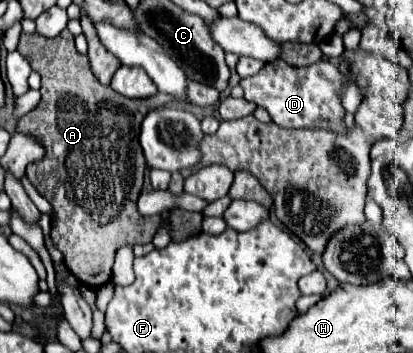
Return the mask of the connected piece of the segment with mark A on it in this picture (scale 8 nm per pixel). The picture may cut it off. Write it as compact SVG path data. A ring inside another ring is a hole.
M68 30L58 34L56 38L44 38L38 34L24 34L18 42L18 52L26 56L32 70L40 74L42 78L42 100L38 108L20 118L16 122L16 132L34 136L46 150L44 158L32 164L32 174L28 174L30 182L40 190L40 194L50 202L54 220L52 220L52 242L62 252L66 268L82 282L88 284L90 290L98 292L102 284L110 282L112 276L112 264L116 258L116 252L122 246L136 246L152 242L158 228L168 228L172 242L182 242L194 234L200 234L202 226L202 214L200 212L176 212L170 214L170 218L162 220L162 216L150 216L144 218L138 214L136 202L144 184L144 172L146 172L146 160L142 156L142 146L138 144L138 132L144 116L160 108L168 102L172 102L172 96L156 94L152 98L142 100L130 100L114 92L112 88L102 86L94 74L90 72L88 56L82 56L74 48L74 38Z

